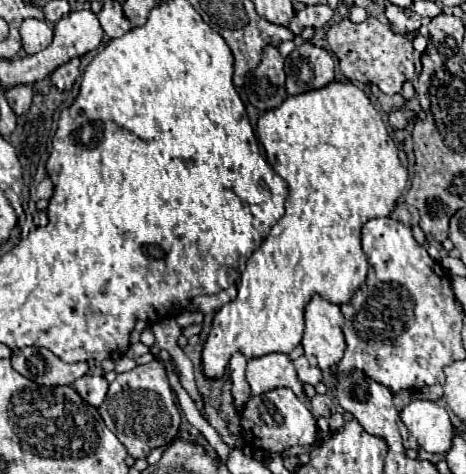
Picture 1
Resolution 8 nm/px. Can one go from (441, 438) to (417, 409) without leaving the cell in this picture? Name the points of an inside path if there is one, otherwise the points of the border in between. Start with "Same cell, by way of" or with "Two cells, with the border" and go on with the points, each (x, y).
Same cell, by way of (427, 425)

